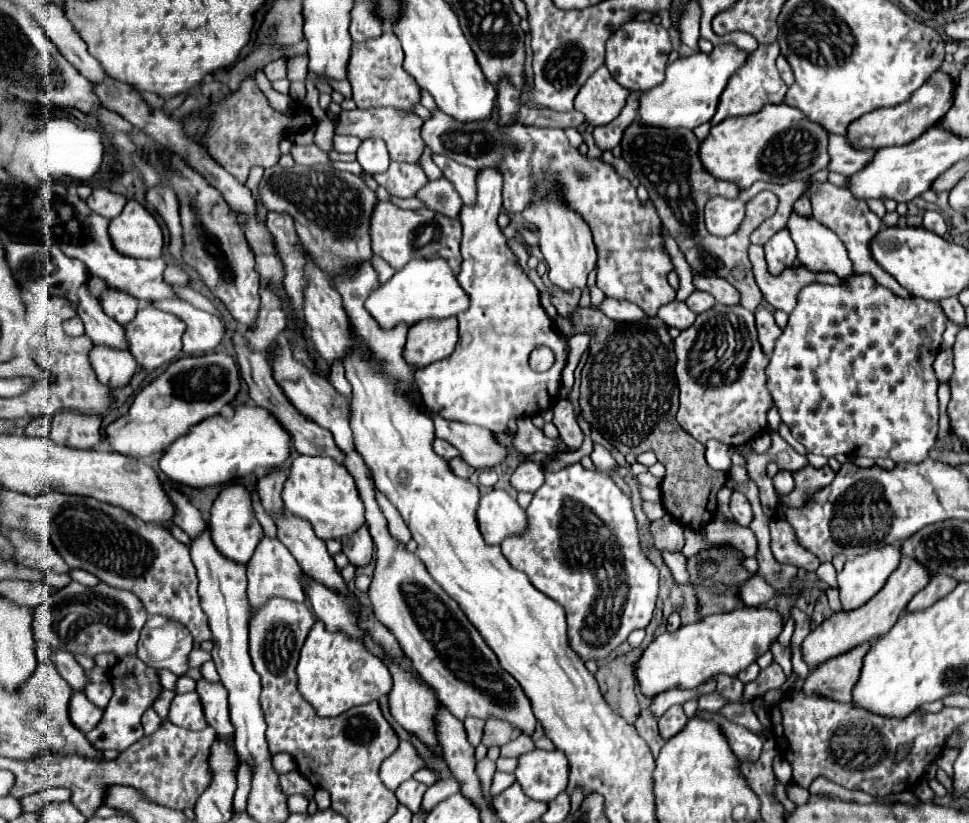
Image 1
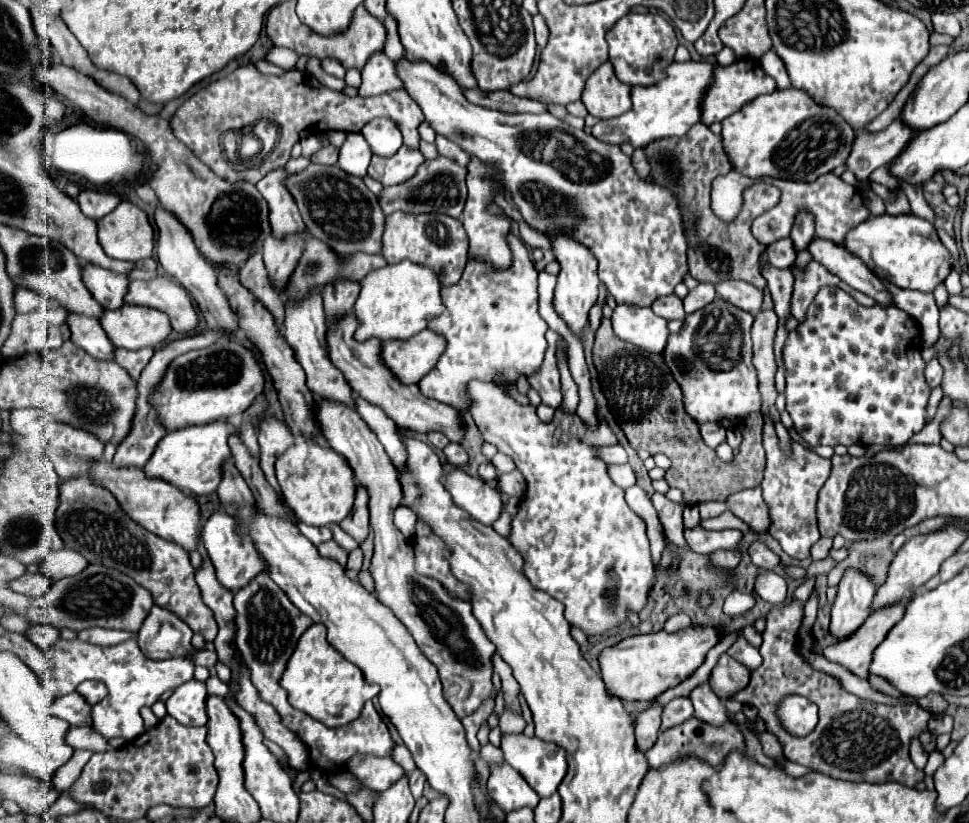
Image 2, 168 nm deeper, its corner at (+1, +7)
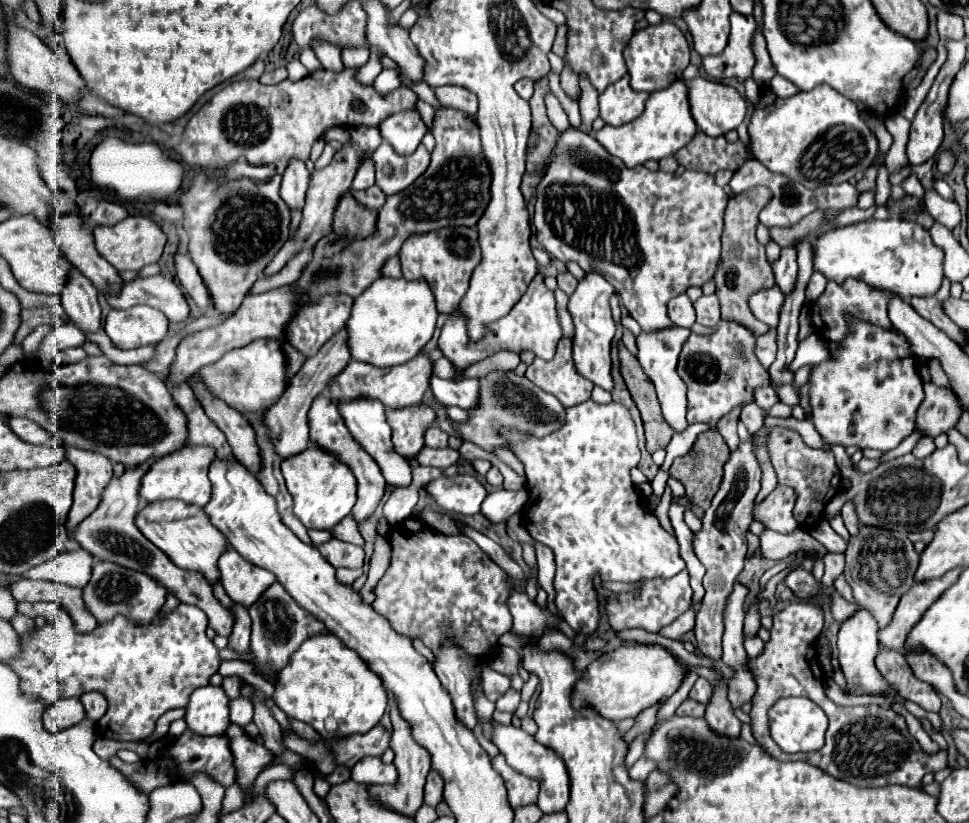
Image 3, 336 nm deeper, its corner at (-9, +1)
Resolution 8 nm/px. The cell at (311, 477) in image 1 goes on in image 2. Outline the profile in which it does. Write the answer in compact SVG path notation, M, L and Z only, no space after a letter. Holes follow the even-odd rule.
M298 438L292 448L276 458L274 470L284 498L300 522L308 526L328 526L342 522L350 514L356 492L354 474L346 458L332 448L320 448L304 438Z

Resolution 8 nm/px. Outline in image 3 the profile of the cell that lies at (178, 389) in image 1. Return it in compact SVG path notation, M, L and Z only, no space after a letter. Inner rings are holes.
M254 340L254 344L248 344L246 348L226 352L218 362L202 366L192 376L200 378L214 398L226 402L240 414L262 412L264 408L270 408L286 390L286 356L280 348L280 340Z

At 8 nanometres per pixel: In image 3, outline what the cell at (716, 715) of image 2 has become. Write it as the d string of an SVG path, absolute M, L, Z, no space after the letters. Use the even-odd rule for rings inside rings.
M698 678L694 688L692 688L692 692L690 692L690 698L698 700L702 704L708 704L710 696L712 696L712 684L706 678Z

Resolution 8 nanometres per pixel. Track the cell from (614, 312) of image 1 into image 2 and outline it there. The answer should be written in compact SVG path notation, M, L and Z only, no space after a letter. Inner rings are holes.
M626 304L616 306L612 316L614 334L646 354L664 352L666 340L670 336L666 324L668 322L656 316L650 308L638 308Z

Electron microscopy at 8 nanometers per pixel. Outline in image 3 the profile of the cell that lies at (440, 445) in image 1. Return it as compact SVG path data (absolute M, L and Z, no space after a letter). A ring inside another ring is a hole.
M436 426L426 432L424 440L426 440L426 446L430 446L430 448L448 448L448 434Z

